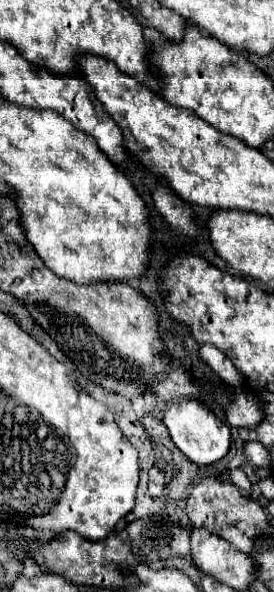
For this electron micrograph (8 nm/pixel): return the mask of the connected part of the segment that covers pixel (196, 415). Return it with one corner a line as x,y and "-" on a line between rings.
191,399
191,401
181,401
181,403
173,403
171,407
167,407
165,415
163,415
163,423
167,425
173,443
199,467
211,465
215,461
219,461
221,457
225,457
229,453
229,445
231,445
231,429
227,427
227,423
223,423
213,411
209,411
201,401

